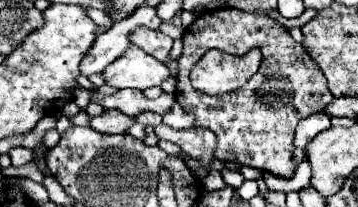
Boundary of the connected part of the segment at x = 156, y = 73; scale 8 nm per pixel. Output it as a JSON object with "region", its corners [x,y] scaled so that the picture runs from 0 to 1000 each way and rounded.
{"region":[[[363,227],[335,285],[291,333],[291,391],[330,430],[408,430],[453,411],[475,372],[469,324],[402,256],[391,227]]]}

